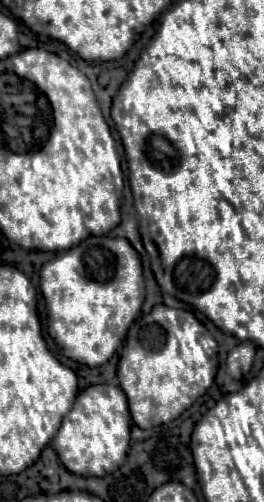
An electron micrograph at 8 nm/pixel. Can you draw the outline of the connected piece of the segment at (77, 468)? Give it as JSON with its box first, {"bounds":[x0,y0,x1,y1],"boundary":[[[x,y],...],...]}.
{"bounds":[52,385,130,477],"boundary":[[[90,385],[82,391],[70,413],[62,419],[60,431],[56,433],[52,447],[56,449],[64,467],[76,475],[102,477],[116,471],[126,459],[130,443],[130,411],[126,395],[116,385]]]}

